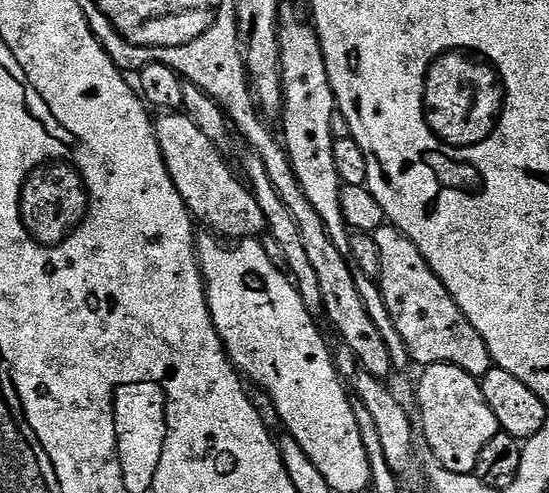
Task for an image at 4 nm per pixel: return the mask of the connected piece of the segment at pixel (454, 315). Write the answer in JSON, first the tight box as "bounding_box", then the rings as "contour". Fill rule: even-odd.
{"bounding_box":[372,226,495,376],"contour":[[[392,226],[380,228],[372,235],[375,246],[379,246],[379,285],[383,302],[406,343],[412,363],[417,366],[450,364],[459,366],[459,370],[472,376],[486,376],[495,367],[487,342],[483,342],[483,338],[479,338],[479,330],[467,322],[447,286],[439,282],[435,270],[431,270],[423,254],[419,254],[415,242]]]}

